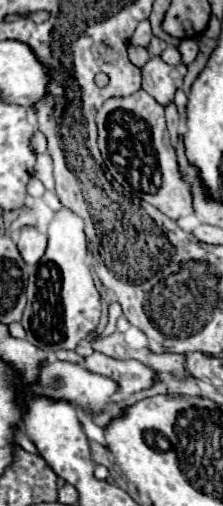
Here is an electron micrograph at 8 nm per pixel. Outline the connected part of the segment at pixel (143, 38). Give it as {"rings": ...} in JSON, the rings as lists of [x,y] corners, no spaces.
{"rings":[[[143,20],[143,22],[137,26],[137,30],[135,30],[135,34],[133,34],[131,42],[133,42],[133,44],[141,44],[141,46],[145,46],[145,48],[147,48],[147,44],[149,44],[151,36],[153,36],[153,34],[151,34],[149,20]]]}

